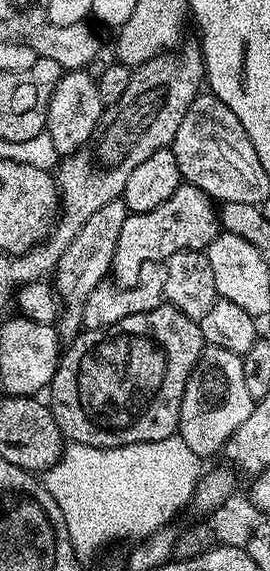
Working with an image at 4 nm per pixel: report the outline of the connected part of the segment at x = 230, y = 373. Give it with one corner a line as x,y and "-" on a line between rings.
205,346
186,381
180,414
180,439
201,457
223,452
226,441
250,417
254,401
246,390
241,356
230,349

